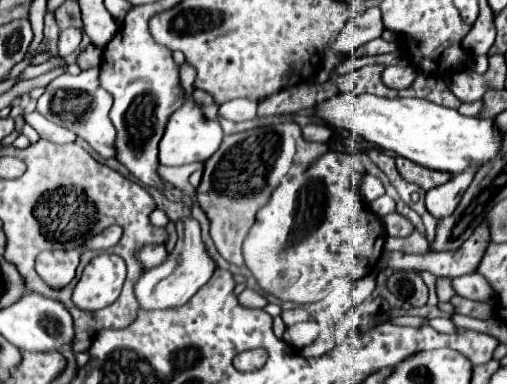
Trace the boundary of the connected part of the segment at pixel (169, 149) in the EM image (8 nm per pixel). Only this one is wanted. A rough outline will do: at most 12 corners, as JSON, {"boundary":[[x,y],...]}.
{"boundary":[[185,102],[159,142],[163,166],[205,162],[219,150],[223,128]]}

